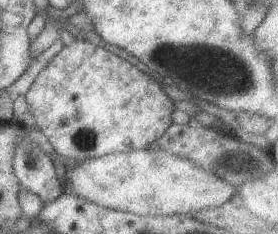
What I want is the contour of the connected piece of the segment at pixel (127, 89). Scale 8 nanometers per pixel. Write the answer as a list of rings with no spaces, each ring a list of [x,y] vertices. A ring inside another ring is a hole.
[[[74,40],[62,46],[34,77],[25,93],[28,109],[34,117],[34,125],[50,141],[61,157],[77,162],[102,157],[112,151],[127,152],[144,149],[156,141],[170,127],[174,102],[162,91],[158,83],[128,61],[106,51],[92,42]]]

